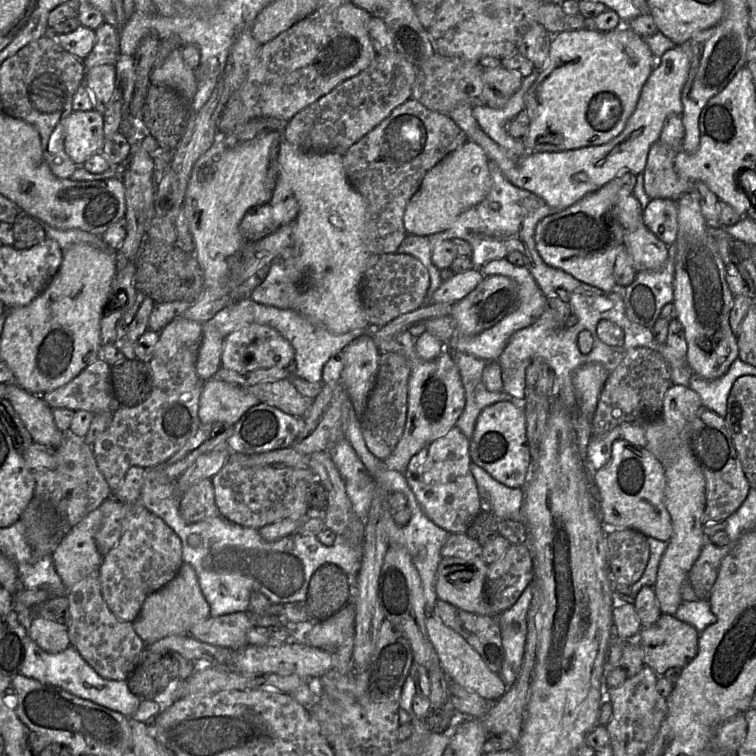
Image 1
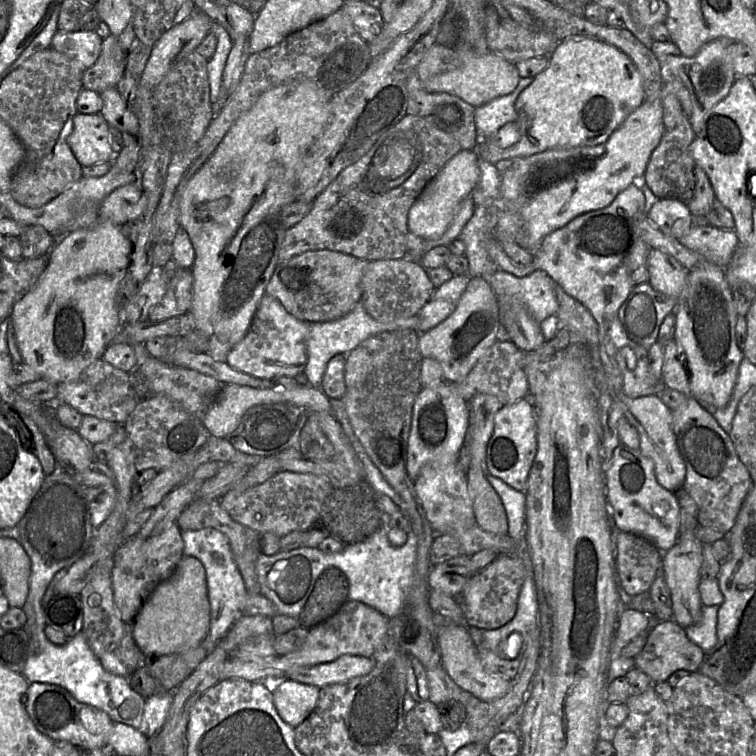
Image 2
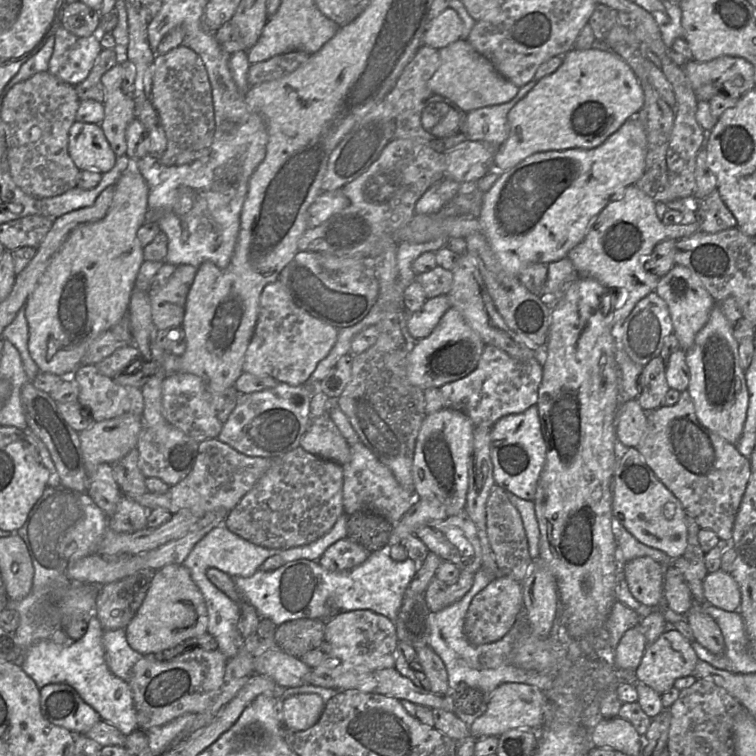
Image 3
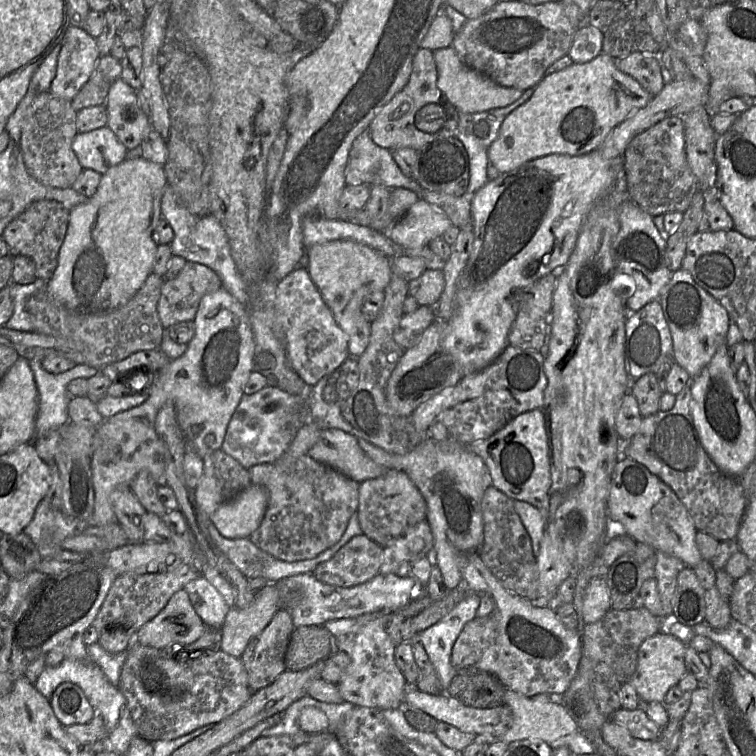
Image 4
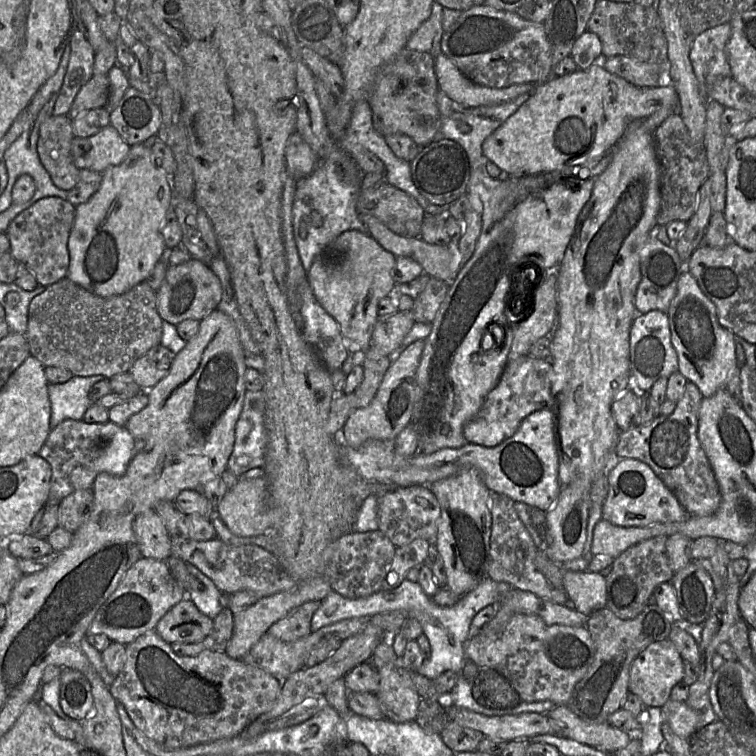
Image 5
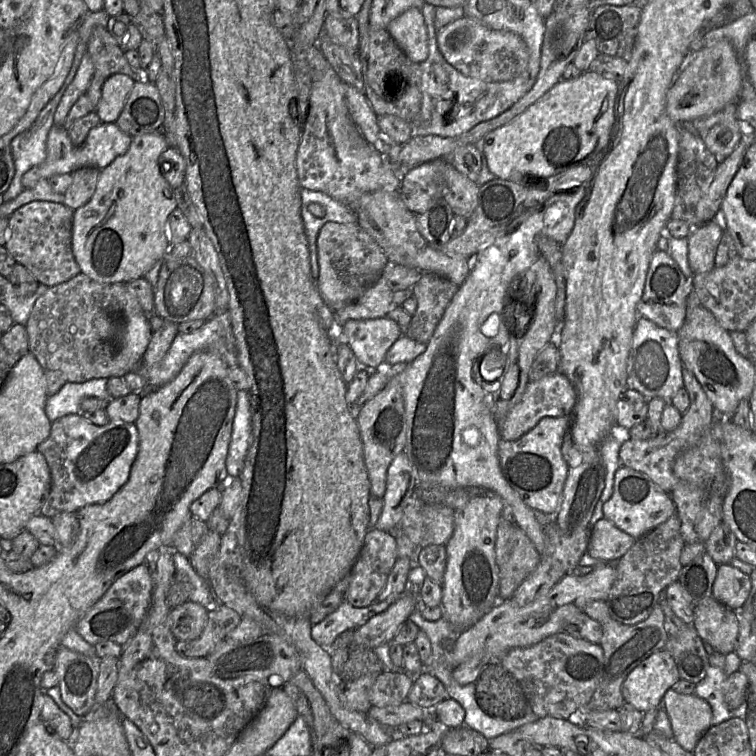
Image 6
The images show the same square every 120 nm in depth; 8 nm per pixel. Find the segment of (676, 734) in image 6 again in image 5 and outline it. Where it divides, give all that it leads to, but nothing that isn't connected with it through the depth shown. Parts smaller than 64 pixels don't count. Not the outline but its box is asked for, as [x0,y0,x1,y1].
[662,699,702,741]

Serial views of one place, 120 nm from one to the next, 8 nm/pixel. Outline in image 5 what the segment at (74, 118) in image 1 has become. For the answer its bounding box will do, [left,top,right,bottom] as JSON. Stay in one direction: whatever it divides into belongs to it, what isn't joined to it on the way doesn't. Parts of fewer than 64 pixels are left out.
[71,124,130,173]

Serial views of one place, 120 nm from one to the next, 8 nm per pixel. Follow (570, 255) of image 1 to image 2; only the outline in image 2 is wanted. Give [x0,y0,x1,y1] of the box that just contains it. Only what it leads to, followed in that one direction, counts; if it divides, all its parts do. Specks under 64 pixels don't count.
[534,183,646,327]

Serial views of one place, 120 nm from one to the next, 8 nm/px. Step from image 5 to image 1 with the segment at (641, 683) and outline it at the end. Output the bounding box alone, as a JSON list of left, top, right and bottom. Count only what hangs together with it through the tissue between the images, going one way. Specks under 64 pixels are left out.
[635,614,700,676]

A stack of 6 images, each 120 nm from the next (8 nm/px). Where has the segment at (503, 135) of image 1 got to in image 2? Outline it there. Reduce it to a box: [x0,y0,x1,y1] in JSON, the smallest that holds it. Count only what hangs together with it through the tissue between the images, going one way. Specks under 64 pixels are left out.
[474,77,533,138]

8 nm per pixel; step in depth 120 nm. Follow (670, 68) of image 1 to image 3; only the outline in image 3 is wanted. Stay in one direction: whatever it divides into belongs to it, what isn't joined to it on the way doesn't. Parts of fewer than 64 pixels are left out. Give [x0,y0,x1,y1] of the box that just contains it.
[478,117,647,276]

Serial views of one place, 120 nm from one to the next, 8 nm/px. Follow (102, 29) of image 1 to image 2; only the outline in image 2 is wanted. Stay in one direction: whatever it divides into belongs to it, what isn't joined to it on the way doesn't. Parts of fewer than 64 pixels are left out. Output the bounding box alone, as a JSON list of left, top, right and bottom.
[83,35,126,94]

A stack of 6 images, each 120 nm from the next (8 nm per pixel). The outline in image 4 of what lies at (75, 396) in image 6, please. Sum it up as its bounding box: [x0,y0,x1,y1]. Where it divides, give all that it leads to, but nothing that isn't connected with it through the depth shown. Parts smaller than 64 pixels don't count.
[29,360,99,437]

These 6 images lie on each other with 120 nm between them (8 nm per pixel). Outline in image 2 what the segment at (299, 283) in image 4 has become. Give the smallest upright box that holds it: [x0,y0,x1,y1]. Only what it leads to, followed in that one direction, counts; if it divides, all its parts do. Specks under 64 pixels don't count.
[226,294,308,379]

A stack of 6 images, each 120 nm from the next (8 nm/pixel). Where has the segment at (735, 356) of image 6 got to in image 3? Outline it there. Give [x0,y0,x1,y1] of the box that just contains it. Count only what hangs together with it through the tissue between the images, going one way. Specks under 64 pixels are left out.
[655,264,716,352]

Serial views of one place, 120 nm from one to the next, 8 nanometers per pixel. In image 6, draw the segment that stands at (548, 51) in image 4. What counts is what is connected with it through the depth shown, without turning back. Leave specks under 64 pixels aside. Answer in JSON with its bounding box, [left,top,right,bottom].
[437,15,529,82]

